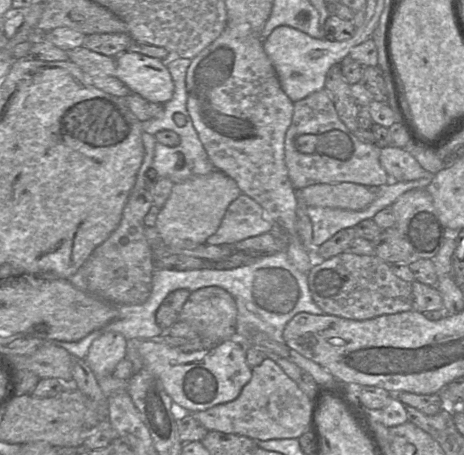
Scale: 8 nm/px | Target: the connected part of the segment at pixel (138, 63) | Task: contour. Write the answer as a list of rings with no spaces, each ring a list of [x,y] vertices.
[[[127,51],[113,58],[116,58],[117,77],[131,93],[160,104],[172,98],[174,84],[163,61]]]

